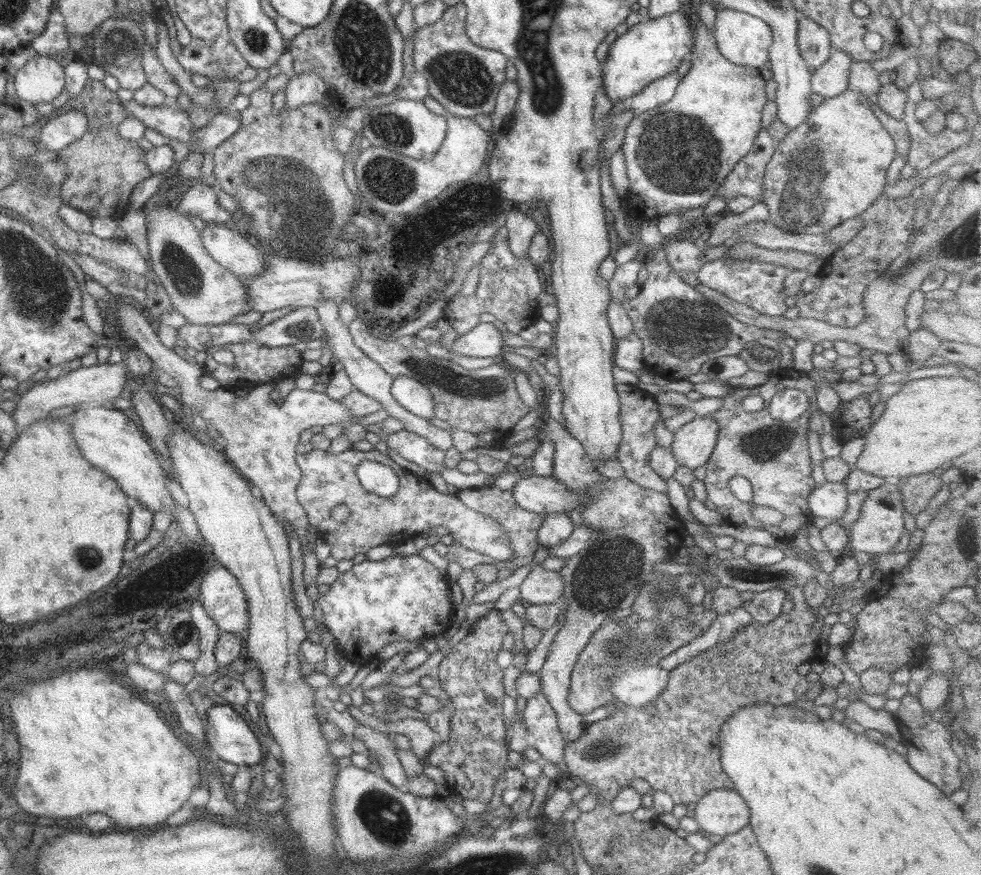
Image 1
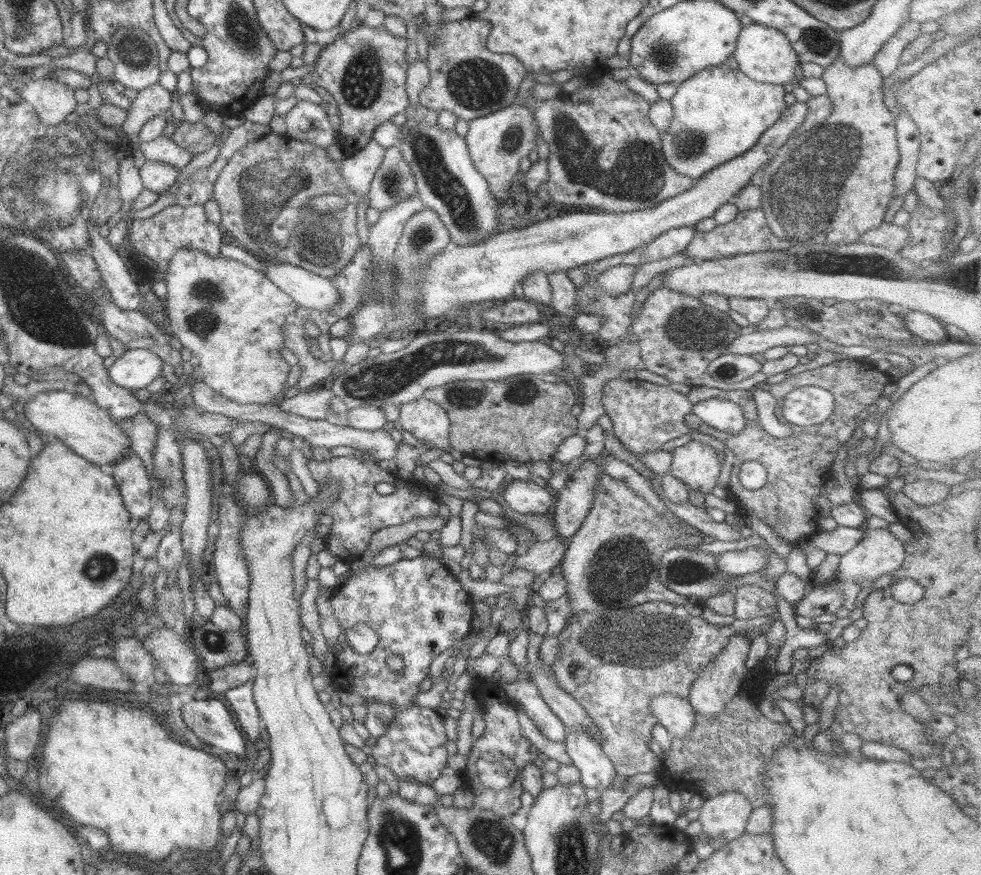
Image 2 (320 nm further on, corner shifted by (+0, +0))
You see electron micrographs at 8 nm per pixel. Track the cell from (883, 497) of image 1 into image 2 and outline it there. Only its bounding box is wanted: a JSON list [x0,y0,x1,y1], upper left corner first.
[836,527,905,583]

